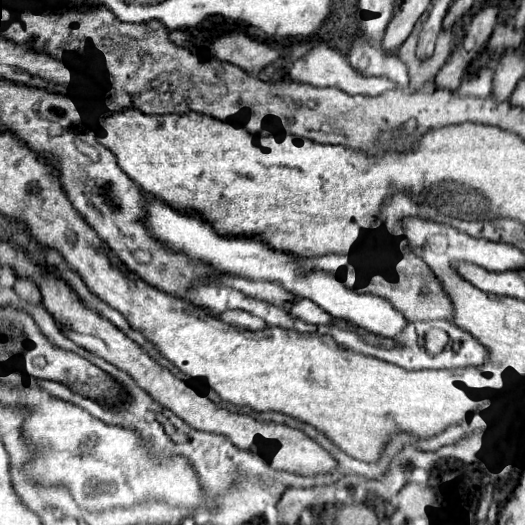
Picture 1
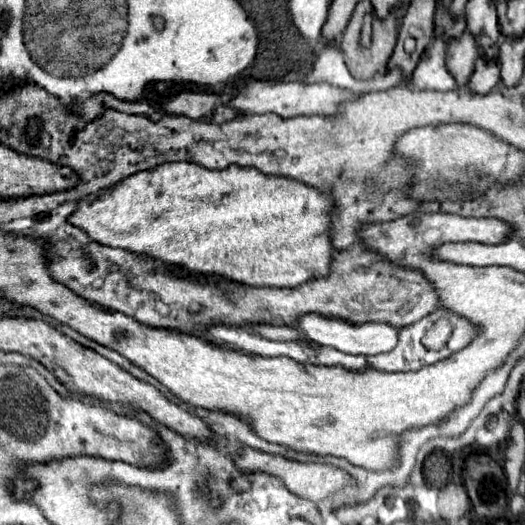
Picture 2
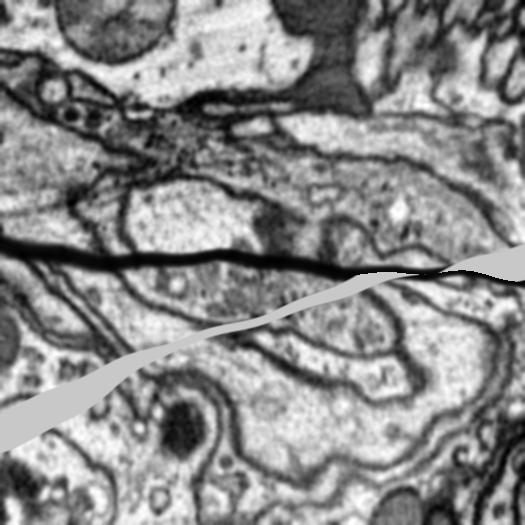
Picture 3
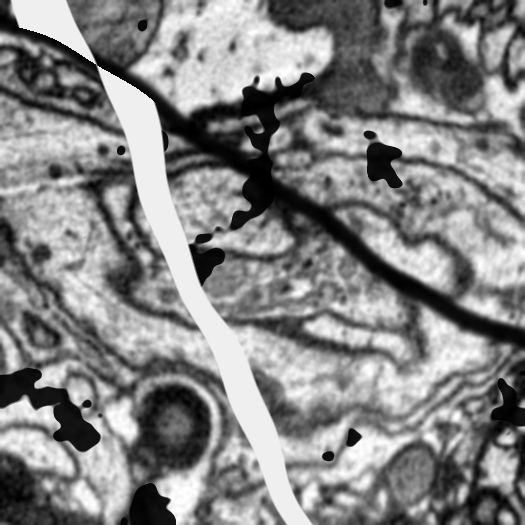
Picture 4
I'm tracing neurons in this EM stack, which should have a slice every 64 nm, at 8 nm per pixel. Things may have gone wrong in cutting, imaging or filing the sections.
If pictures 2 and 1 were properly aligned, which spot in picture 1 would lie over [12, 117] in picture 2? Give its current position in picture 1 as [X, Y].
[71, 36]

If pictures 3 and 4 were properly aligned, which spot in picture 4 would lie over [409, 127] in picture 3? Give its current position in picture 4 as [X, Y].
[419, 122]

